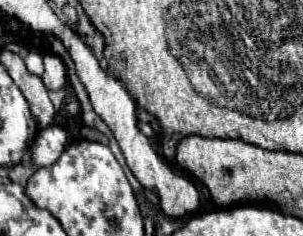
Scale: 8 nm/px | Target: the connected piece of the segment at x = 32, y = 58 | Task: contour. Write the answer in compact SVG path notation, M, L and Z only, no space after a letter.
M28 53L28 57L24 59L26 61L26 67L32 75L42 75L44 73L44 65L42 65L42 55L40 53Z

